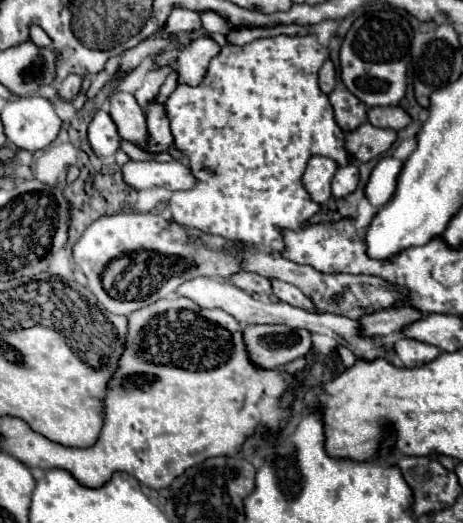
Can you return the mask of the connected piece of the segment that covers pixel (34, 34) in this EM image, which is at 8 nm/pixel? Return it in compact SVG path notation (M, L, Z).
M36 24L30 26L30 38L32 38L32 42L36 42L38 46L52 46L52 40L48 38L48 34L46 34L40 26L36 26Z

